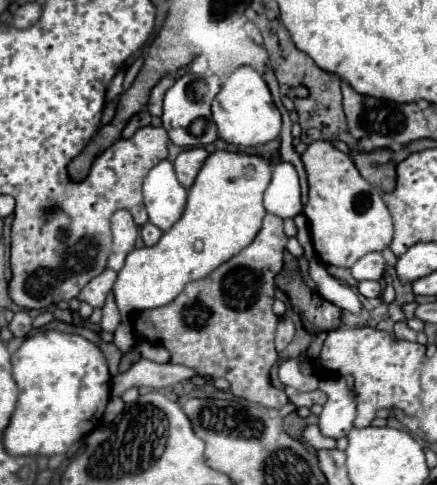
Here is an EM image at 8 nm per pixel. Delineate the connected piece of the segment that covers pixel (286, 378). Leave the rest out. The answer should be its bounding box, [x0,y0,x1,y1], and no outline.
[278,356,318,392]

